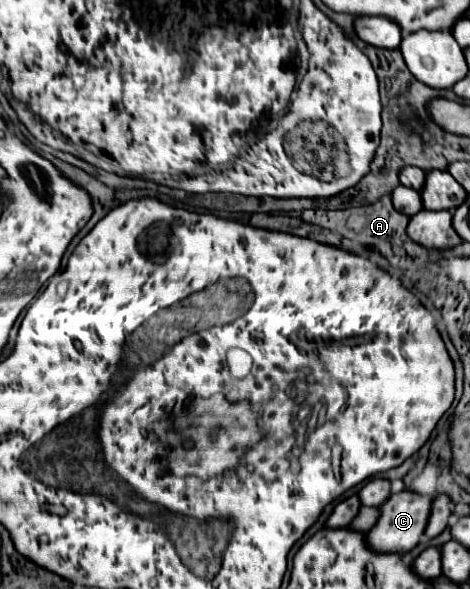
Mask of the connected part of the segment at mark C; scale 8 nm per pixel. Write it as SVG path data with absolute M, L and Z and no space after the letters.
M410 489L390 495L390 499L380 507L382 515L380 515L378 523L366 533L368 545L380 553L396 553L396 551L406 553L406 551L414 549L426 529L432 501L434 501L434 495L420 495Z

